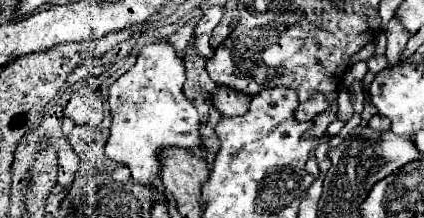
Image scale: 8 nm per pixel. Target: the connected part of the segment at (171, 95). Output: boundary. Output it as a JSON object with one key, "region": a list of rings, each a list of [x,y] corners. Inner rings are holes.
{"region":[[[153,43],[141,49],[141,55],[137,57],[137,63],[125,73],[121,75],[109,89],[109,107],[111,107],[111,133],[109,139],[105,143],[105,155],[125,167],[131,169],[131,179],[135,183],[141,183],[145,187],[149,187],[151,191],[163,193],[157,187],[157,179],[161,173],[161,153],[163,149],[169,147],[183,147],[183,149],[199,149],[203,145],[203,137],[199,133],[201,121],[197,115],[195,105],[185,97],[183,93],[183,85],[185,85],[185,65],[183,59],[175,53],[175,49],[165,43]]]}

